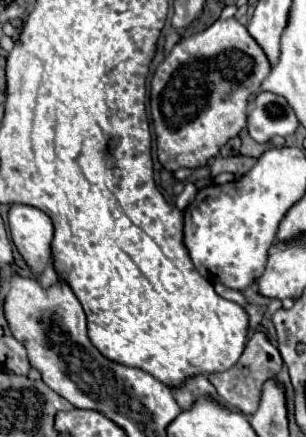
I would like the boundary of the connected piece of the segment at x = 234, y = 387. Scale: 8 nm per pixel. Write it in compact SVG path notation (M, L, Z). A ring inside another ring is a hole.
M255 333L247 341L245 351L243 351L243 357L237 361L237 365L233 365L227 373L213 373L213 375L209 375L209 381L215 385L217 393L221 395L221 399L227 405L237 407L245 415L251 415L259 407L263 383L269 381L269 379L275 379L279 375L281 367L283 367L283 359L281 359L277 347L265 337L265 333Z

